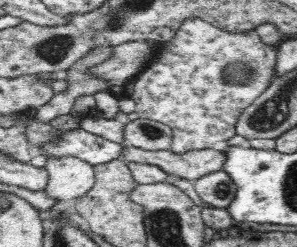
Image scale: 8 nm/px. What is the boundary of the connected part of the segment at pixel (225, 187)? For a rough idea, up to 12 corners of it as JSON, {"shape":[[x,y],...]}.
{"shape":[[224,169],[198,178],[194,188],[206,205],[227,209],[235,181]]}

